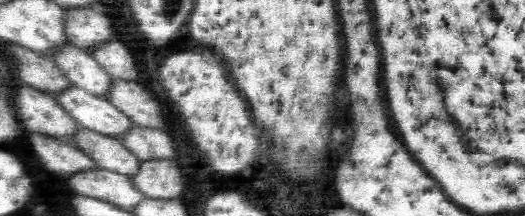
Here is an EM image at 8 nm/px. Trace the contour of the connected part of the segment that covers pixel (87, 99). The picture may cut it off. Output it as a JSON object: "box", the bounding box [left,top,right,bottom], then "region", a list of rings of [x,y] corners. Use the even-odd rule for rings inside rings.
{"box":[53,85,133,138],"region":[[[72,85],[53,95],[56,102],[84,128],[98,134],[119,138],[133,130],[133,121],[110,100],[94,96]]]}

